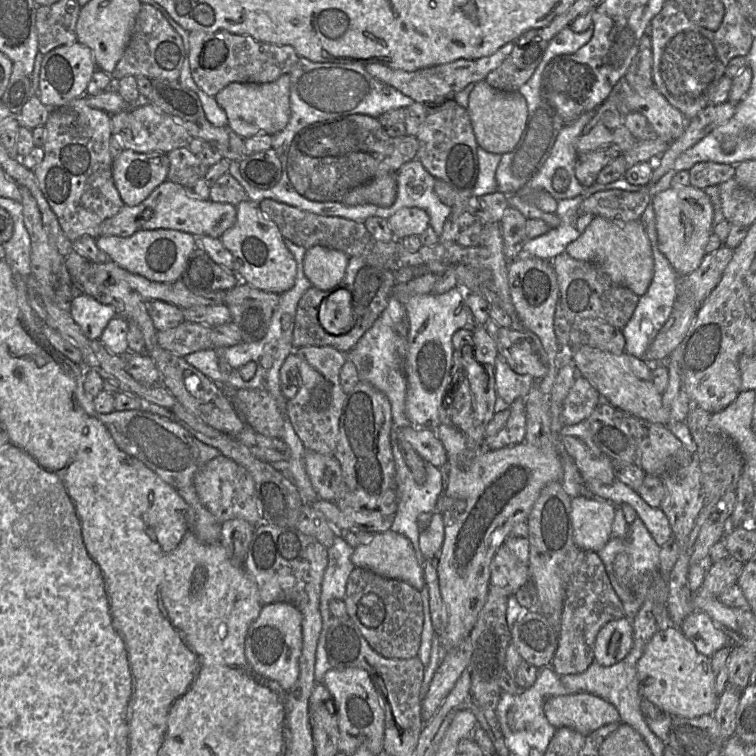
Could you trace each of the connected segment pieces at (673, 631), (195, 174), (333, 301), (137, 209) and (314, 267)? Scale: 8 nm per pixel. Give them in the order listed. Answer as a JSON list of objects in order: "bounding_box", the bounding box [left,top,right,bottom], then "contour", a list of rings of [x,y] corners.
[{"bounding_box":[637,625,719,718],"contour":[[[669,625],[653,635],[637,663],[637,676],[640,695],[664,713],[696,718],[713,714],[717,708],[719,696],[715,691],[711,657],[700,653],[675,625]]]},{"bounding_box":[167,147,210,187],"contour":[[[187,147],[177,148],[167,153],[170,161],[167,180],[186,187],[199,179],[204,179],[210,166],[205,165]]]},{"bounding_box":[318,288,355,335],"contour":[[[339,288],[325,298],[320,305],[318,318],[321,326],[332,335],[349,332],[355,325],[351,293]]]},{"bounding_box":[99,205,146,237],"contour":[[[146,205],[123,206],[113,217],[107,218],[99,226],[99,236],[129,237],[142,229],[143,211]]]},{"bounding_box":[304,246,349,290],"contour":[[[324,246],[308,248],[304,256],[304,273],[312,286],[320,290],[336,287],[344,278],[349,256]]]}]

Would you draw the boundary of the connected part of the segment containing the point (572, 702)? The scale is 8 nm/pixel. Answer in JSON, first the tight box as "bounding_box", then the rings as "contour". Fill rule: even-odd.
{"bounding_box":[544,693,620,735],"contour":[[[590,693],[553,696],[546,699],[544,713],[556,729],[567,727],[582,735],[613,722],[620,722],[619,711],[608,701]]]}

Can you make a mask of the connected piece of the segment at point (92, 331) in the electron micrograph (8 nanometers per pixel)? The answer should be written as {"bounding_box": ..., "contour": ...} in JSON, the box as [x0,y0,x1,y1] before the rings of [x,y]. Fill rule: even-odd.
{"bounding_box":[70,293,117,340],"contour":[[[81,293],[72,298],[70,312],[74,322],[90,340],[99,340],[108,322],[117,316],[114,307]]]}

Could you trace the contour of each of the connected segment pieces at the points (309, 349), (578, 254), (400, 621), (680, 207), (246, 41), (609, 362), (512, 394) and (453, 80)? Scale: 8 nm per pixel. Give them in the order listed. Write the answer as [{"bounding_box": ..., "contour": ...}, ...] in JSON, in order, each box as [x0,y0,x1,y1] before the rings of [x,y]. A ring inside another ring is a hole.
[{"bounding_box":[287,346,347,455],"contour":[[[306,346],[294,351],[299,360],[301,386],[295,397],[287,401],[287,415],[307,451],[334,455],[346,397],[340,385],[340,370],[347,355],[332,346]]]},{"bounding_box":[565,216,653,297],"contour":[[[595,216],[580,237],[566,247],[565,252],[574,259],[594,264],[613,283],[629,288],[639,297],[647,292],[653,278],[652,246],[640,220],[613,223]]]},{"bounding_box":[344,567,424,659],"contour":[[[355,567],[347,581],[344,602],[349,617],[378,654],[393,659],[417,656],[424,624],[419,590],[402,580],[386,578],[368,569]]]},{"bounding_box":[651,185,713,277],"contour":[[[688,185],[687,187],[669,188],[651,198],[655,213],[658,248],[669,260],[679,277],[687,276],[696,270],[706,255],[705,247],[712,234],[713,206],[703,189]]]},{"bounding_box":[187,31,299,96],"contour":[[[228,31],[189,32],[187,59],[191,75],[197,86],[209,96],[216,96],[231,83],[264,84],[289,74],[299,59],[290,45],[259,42],[251,36],[237,35]]]},{"bounding_box":[567,345,672,427],"contour":[[[583,345],[578,349],[575,349],[572,353],[567,354],[571,356],[571,361],[575,366],[578,375],[586,378],[597,389],[602,399],[604,399],[607,403],[610,403],[613,407],[623,411],[626,414],[631,414],[667,427],[672,423],[668,412],[662,405],[662,394],[654,385],[652,365],[644,358],[638,358],[626,352],[616,355],[588,345]]]},{"bounding_box":[495,354,537,406],"contour":[[[499,354],[495,363],[495,387],[498,396],[498,406],[510,406],[518,398],[525,398],[537,382],[530,375],[514,372],[505,358]]]},{"bounding_box":[364,42,514,103],"contour":[[[509,42],[501,47],[494,54],[479,59],[459,59],[447,64],[440,64],[429,68],[423,68],[408,72],[393,69],[380,63],[364,65],[367,72],[374,78],[396,88],[406,96],[418,103],[445,102],[456,93],[461,92],[468,84],[478,83],[484,80],[487,75],[498,68],[503,61],[511,54],[514,42]]]}]

